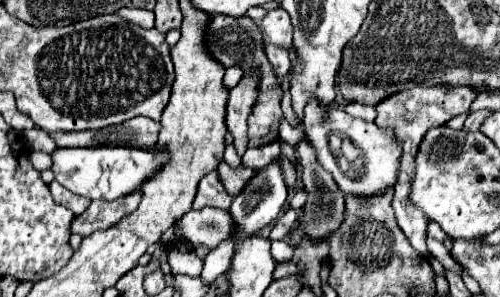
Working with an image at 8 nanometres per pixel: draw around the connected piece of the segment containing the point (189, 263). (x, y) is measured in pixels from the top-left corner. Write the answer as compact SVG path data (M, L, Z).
M188 246L168 248L168 264L172 268L172 274L184 274L196 278L202 272L202 258L198 258L196 252L190 250Z

